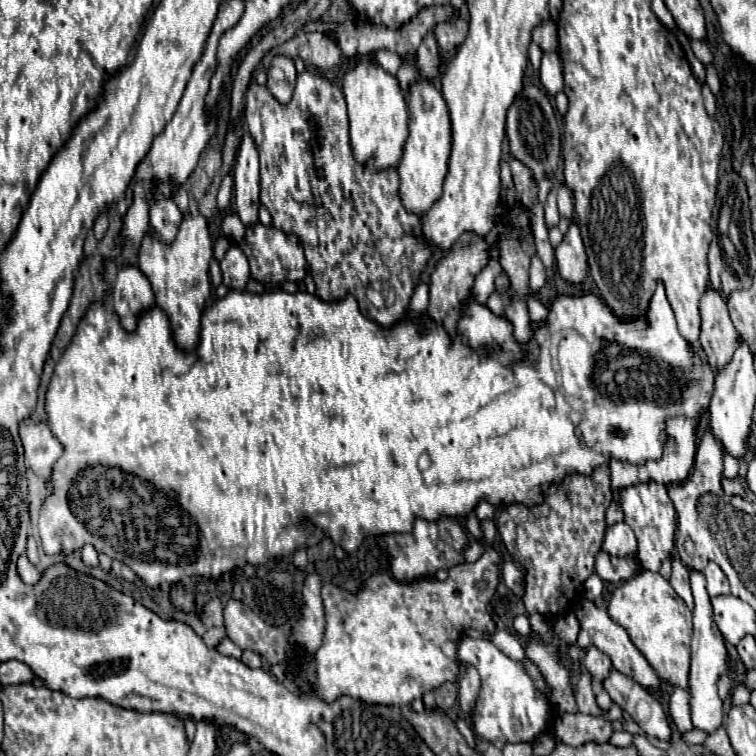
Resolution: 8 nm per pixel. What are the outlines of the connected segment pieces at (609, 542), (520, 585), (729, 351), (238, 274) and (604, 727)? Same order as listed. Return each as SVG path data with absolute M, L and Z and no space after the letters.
M616 523L614 527L606 529L602 549L610 555L616 555L616 557L636 555L636 551L638 551L636 549L636 535L634 535L634 531L630 531L630 527L626 523Z
M508 561L508 563L502 565L502 579L504 579L506 587L508 587L514 595L518 595L518 597L524 595L524 573L522 573L522 569L518 569L512 561Z
M706 289L700 299L700 317L702 317L702 331L700 331L700 345L710 361L710 365L720 371L734 355L738 347L738 331L728 315L726 301L718 291Z
M230 247L220 261L222 275L224 275L224 285L232 291L244 291L246 283L250 279L250 267L246 255L238 247Z
M612 703L612 707L602 715L582 715L582 713L562 713L554 723L554 733L566 745L580 747L588 741L606 743L612 735L612 723L622 717L622 709Z

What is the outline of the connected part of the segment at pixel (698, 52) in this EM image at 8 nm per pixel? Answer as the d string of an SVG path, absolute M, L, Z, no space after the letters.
M690 41L690 43L692 43L694 55L696 55L704 65L712 63L712 53L710 53L710 49L708 49L708 45L706 45L704 41Z

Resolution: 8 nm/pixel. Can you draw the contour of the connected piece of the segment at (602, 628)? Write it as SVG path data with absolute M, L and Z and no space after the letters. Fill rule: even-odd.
M584 599L584 601L580 601L580 603L578 603L578 607L574 609L574 615L576 615L578 623L580 623L578 645L580 645L582 649L586 649L586 647L590 647L590 645L598 647L600 651L604 651L604 653L610 657L610 661L612 661L614 669L618 669L620 673L628 675L630 679L634 679L634 681L636 681L636 683L640 683L642 687L652 687L656 697L662 693L660 679L658 679L658 675L654 673L654 669L650 667L650 663L648 663L648 661L644 659L644 655L642 655L642 653L634 647L634 643L630 641L628 633L626 633L626 631L624 631L618 623L614 623L614 621L610 619L610 615L608 615L604 609L598 609L592 601Z

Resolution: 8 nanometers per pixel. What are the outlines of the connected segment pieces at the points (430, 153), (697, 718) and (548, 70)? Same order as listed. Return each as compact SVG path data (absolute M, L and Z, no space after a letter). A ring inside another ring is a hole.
M426 79L416 81L408 91L408 111L410 111L410 135L404 145L404 155L400 159L400 199L404 207L412 213L426 213L434 201L442 195L442 183L448 173L448 159L452 147L450 113L440 89Z
M690 571L690 587L694 595L694 637L692 637L692 661L688 677L692 725L694 729L714 733L716 729L722 727L724 719L722 699L718 697L718 679L730 669L730 651L726 647L726 641L722 639L722 633L718 631L718 625L712 619L712 603L706 593L706 579L700 571Z
M556 53L544 55L542 57L542 67L540 67L540 79L544 89L550 95L556 95L558 91L562 91L564 87L564 79L562 79L562 63L560 57Z

